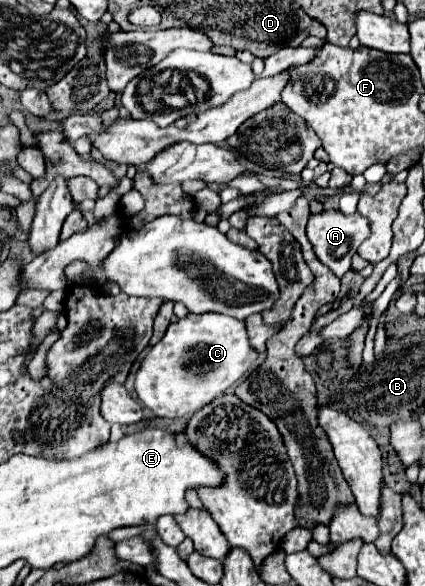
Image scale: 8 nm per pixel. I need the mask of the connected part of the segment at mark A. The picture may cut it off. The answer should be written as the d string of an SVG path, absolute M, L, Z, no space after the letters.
M323 210L319 214L311 214L307 222L307 236L313 244L313 250L317 258L329 266L329 270L335 276L343 276L351 268L351 258L357 252L359 244L369 236L369 220L361 216L359 212L355 214L343 214L341 210Z

